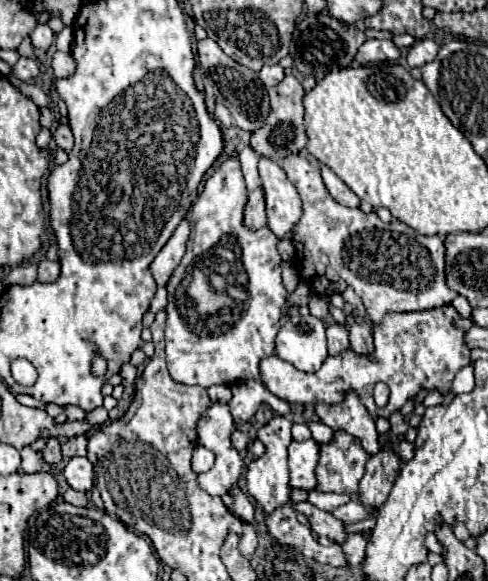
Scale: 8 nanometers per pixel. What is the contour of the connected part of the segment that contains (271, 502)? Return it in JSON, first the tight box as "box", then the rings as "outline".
{"box":[247,416,291,512],"outline":[[[273,416],[267,424],[263,424],[257,430],[257,438],[263,442],[265,454],[255,458],[247,466],[247,490],[261,504],[265,512],[271,512],[279,506],[285,506],[291,494],[289,470],[287,470],[287,446],[291,442],[291,420],[285,416]]]}

